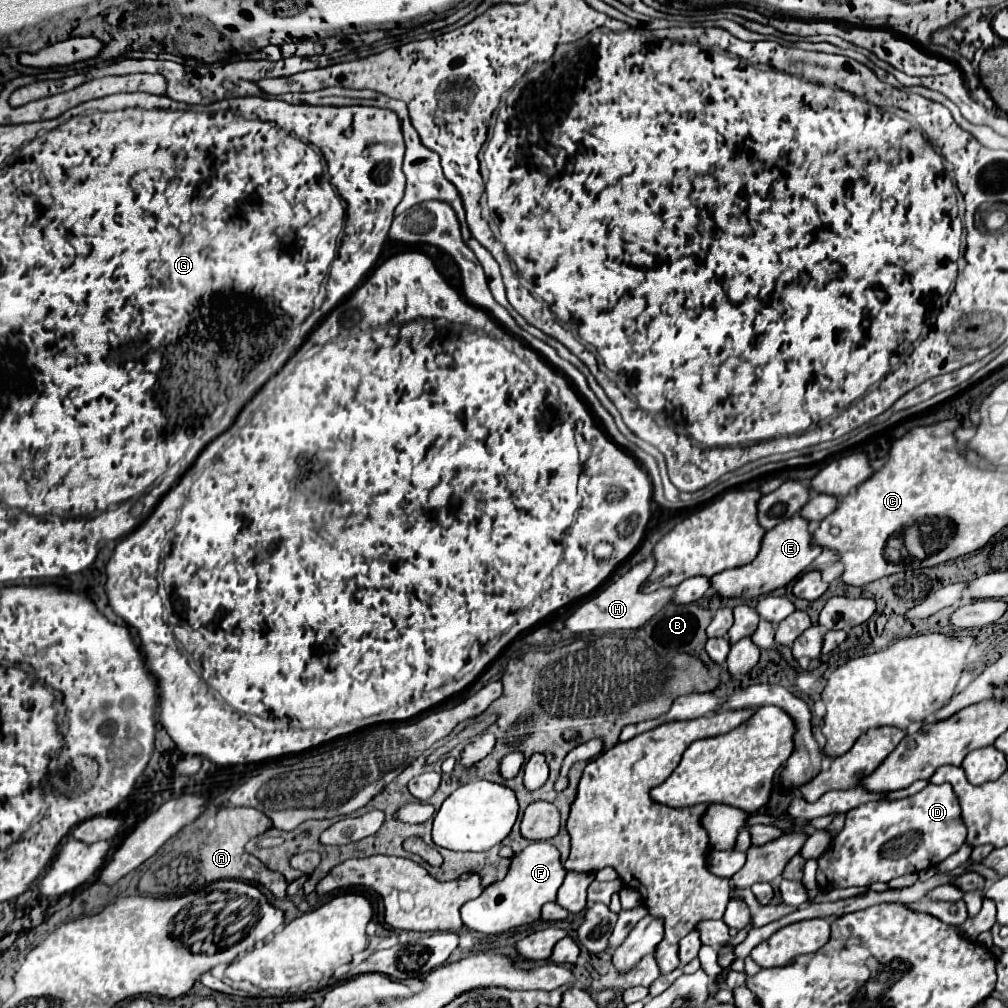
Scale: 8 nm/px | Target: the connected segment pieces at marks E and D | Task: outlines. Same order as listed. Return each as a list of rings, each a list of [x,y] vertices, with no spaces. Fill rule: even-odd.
[[[794,515],[792,519],[766,531],[766,535],[762,537],[762,547],[752,563],[714,575],[710,579],[710,585],[714,587],[716,595],[726,597],[726,599],[760,597],[760,595],[772,593],[774,589],[780,589],[786,583],[790,583],[792,579],[796,579],[820,553],[822,553],[822,549],[812,543],[812,535],[808,533],[808,523],[800,515]]]
[[[950,783],[926,785],[920,793],[906,799],[864,803],[848,811],[846,825],[832,839],[828,857],[818,859],[816,881],[822,889],[866,887],[876,881],[888,883],[890,879],[904,873],[934,867],[958,851],[964,841],[966,825],[960,819],[958,797],[954,795]],[[886,847],[894,849],[884,851]]]

